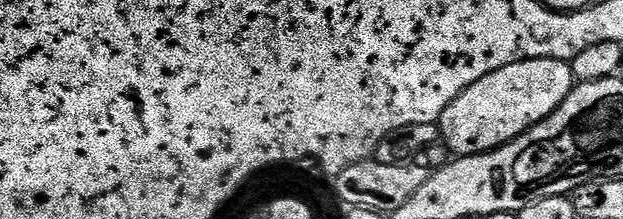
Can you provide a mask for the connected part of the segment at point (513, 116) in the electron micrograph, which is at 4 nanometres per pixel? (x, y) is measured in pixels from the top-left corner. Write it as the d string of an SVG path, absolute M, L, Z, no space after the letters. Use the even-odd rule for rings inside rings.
M518 60L485 74L469 86L439 115L442 143L456 157L479 156L515 140L533 124L540 124L575 87L577 81L566 60Z

